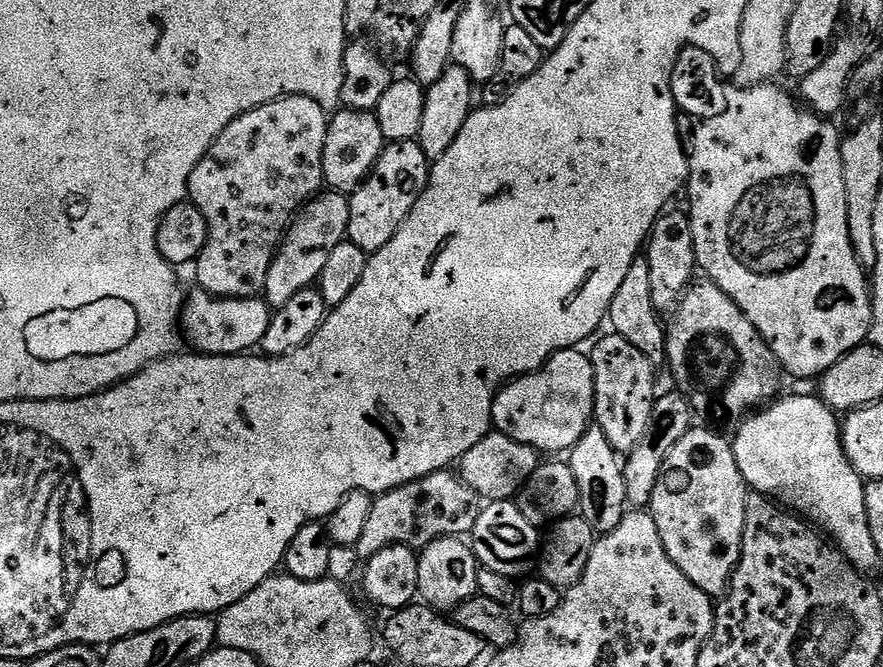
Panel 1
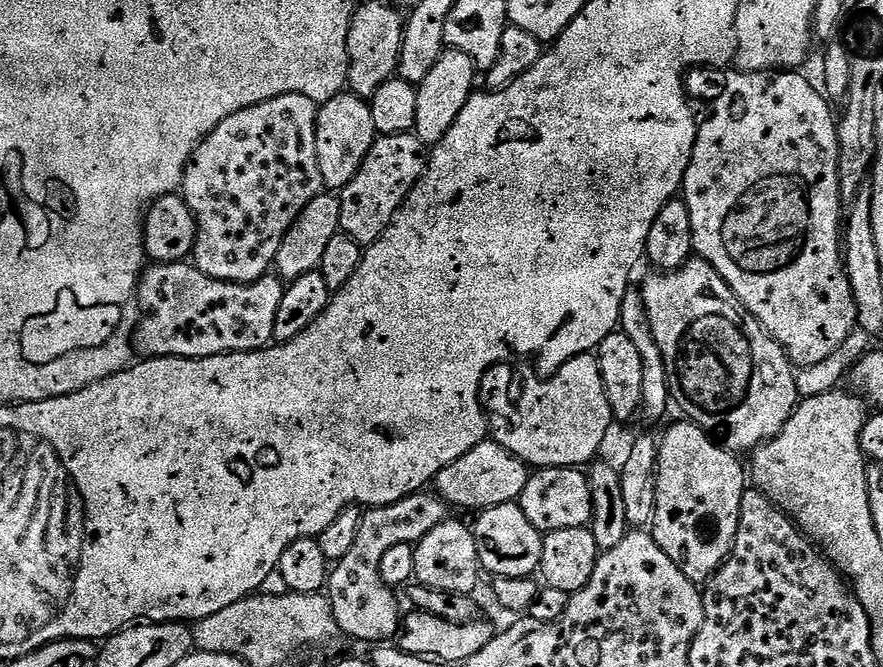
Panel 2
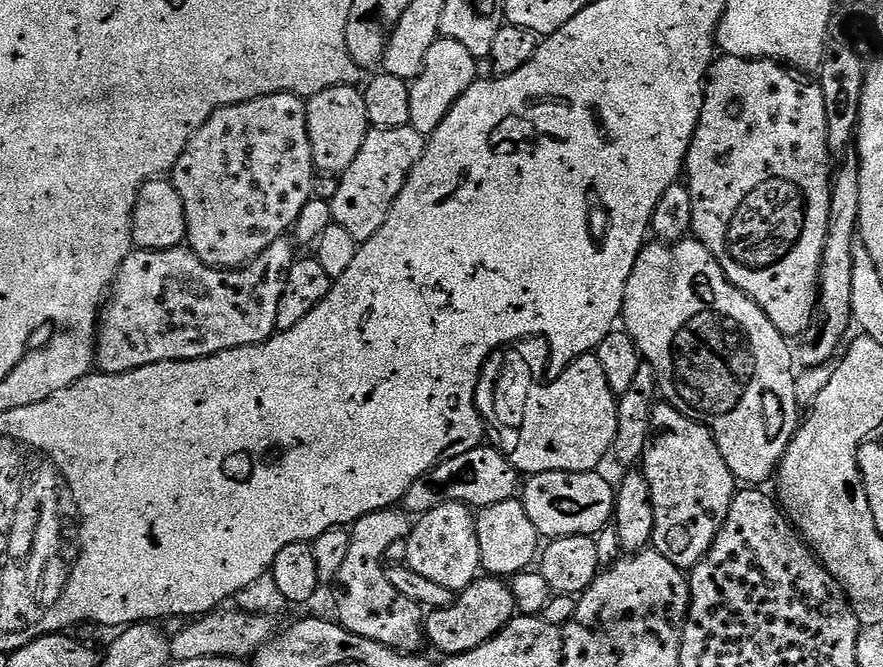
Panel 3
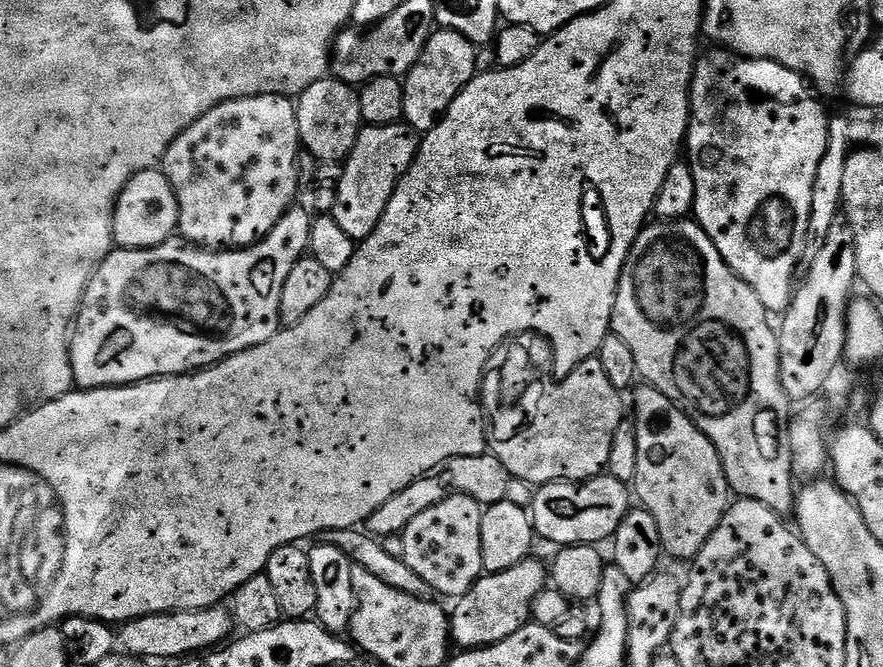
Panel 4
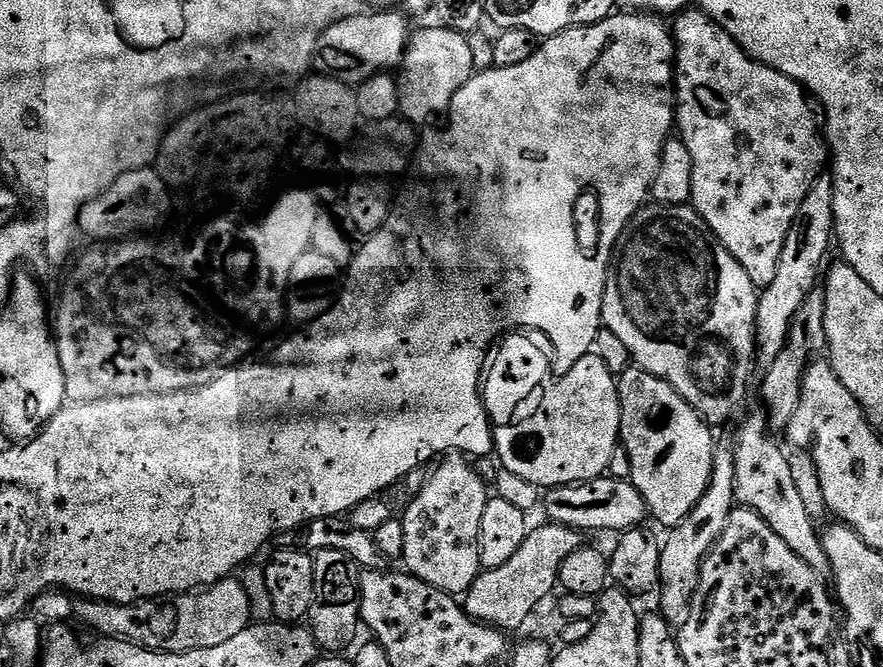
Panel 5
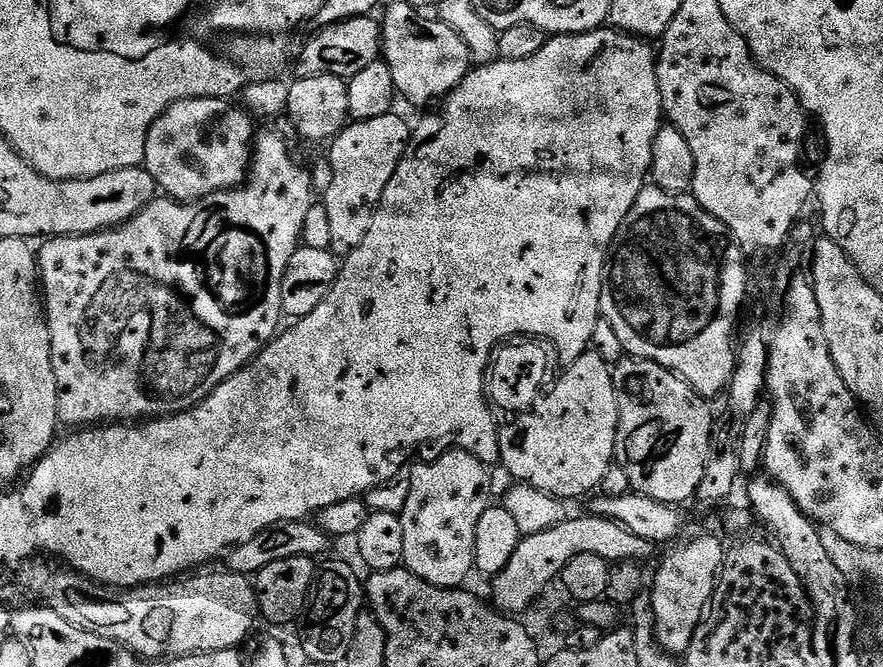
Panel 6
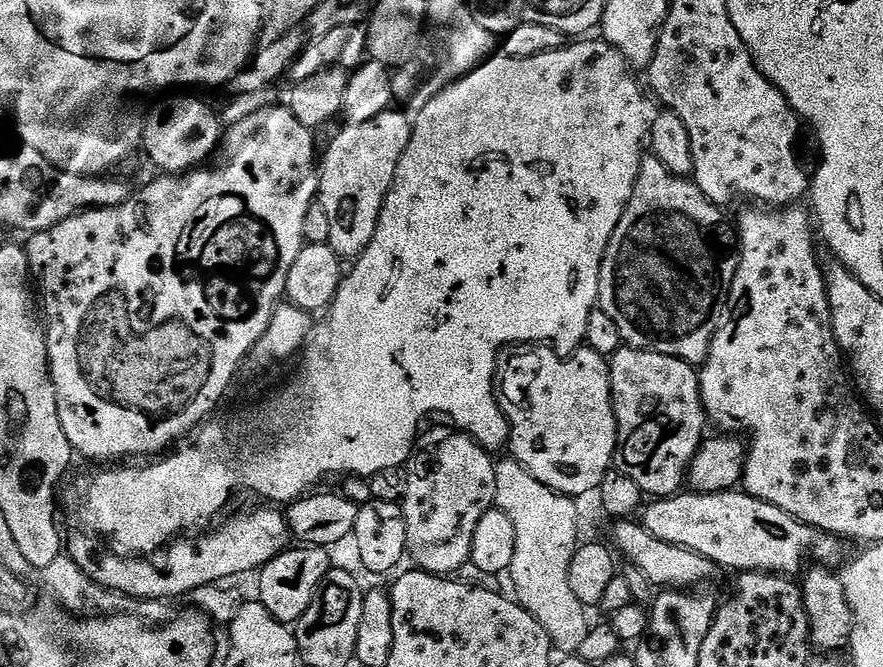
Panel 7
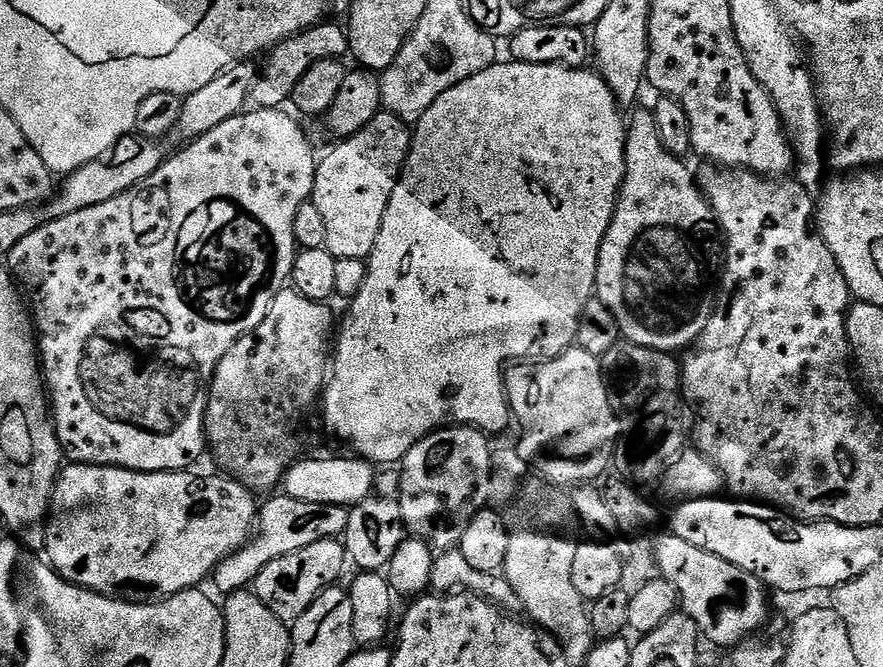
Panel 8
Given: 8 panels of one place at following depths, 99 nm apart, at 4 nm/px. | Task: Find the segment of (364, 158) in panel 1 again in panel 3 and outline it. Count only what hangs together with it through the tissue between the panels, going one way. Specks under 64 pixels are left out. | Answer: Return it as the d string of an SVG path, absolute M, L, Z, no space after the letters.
M339 84L330 90L322 90L322 94L307 97L306 103L306 126L310 134L312 163L321 173L342 174L350 162L358 158L358 150L362 150L362 142L366 142L366 134L370 131L363 91L350 84Z

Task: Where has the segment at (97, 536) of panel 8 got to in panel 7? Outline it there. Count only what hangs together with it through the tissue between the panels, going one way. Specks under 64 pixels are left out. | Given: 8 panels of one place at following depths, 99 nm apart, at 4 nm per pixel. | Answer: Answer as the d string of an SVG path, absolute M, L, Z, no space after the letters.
M260 506L264 508L252 508L249 512L240 512L237 516L232 516L228 521L225 522L221 528L213 527L211 530L213 532L208 532L205 536L200 536L197 540L184 540L185 538L176 538L171 541L167 546L160 549L158 552L149 552L147 554L141 554L139 556L130 556L127 554L117 554L111 547L106 546L103 539L97 538L92 534L83 534L84 536L72 536L67 537L66 540L66 552L67 555L81 567L82 571L85 572L94 582L101 584L102 587L109 588L112 591L120 591L124 595L128 595L136 600L161 600L165 602L172 602L172 599L175 596L184 596L186 597L189 594L192 594L200 587L210 587L212 585L219 585L221 582L226 582L222 580L232 580L235 576L240 576L243 572L252 572L255 573L257 570L265 568L268 563L270 563L274 558L278 558L278 554L288 551L290 545L293 543L294 537L292 534L292 529L288 527L288 517L283 511L277 510L272 506Z

